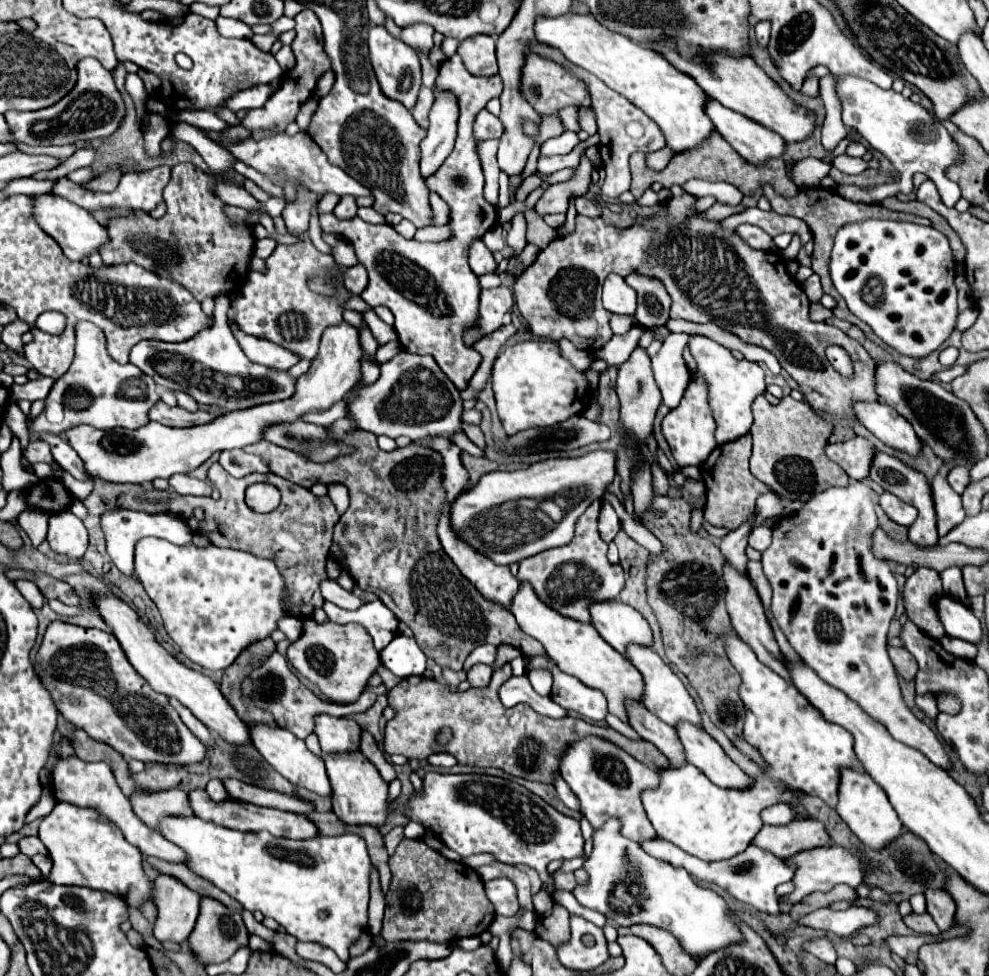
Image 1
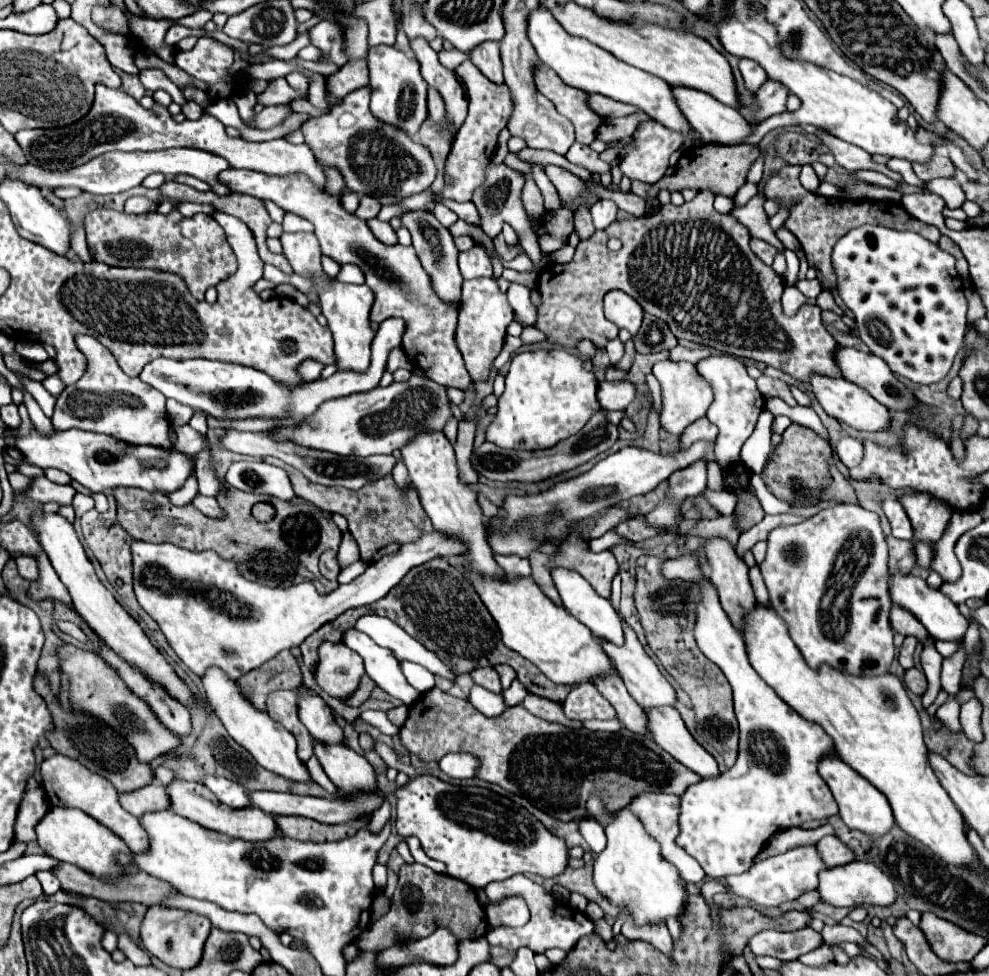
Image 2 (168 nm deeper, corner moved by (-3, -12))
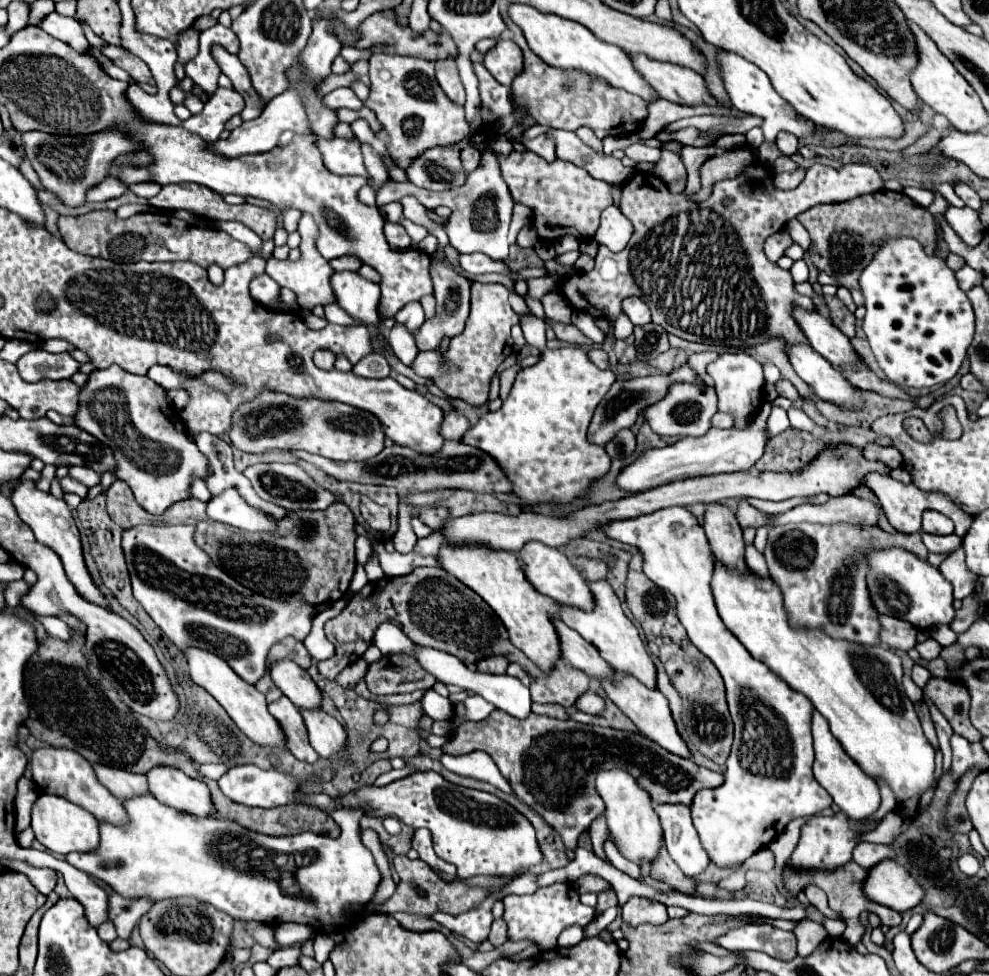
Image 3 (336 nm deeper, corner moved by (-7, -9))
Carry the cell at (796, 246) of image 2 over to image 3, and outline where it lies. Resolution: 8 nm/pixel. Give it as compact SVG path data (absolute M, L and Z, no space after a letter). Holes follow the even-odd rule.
M792 219L792 241L798 243L804 251L810 247L810 235L808 235L808 231L802 227L802 223L798 219Z

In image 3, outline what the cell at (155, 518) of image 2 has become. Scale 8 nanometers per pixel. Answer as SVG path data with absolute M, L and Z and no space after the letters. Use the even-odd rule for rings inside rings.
M114 481L106 491L106 509L112 521L122 529L136 527L142 523L168 523L168 525L190 525L194 523L194 539L212 561L224 569L240 585L254 589L254 593L280 599L280 601L304 601L310 605L334 603L342 599L354 575L354 541L356 541L356 519L344 503L334 503L324 511L290 511L286 519L278 521L276 533L250 533L230 525L220 525L206 517L206 507L198 499L186 499L174 503L164 515L150 515L144 511L130 487L124 481Z

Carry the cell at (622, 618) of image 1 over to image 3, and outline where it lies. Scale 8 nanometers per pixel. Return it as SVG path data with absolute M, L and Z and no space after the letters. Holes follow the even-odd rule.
M530 541L520 549L518 559L522 561L522 569L524 569L526 579L542 595L552 597L554 601L558 601L562 605L576 605L580 609L592 609L592 593L588 589L586 579L570 565L570 561L566 559L566 555L560 549L546 547L544 543L538 543L538 541L536 543Z

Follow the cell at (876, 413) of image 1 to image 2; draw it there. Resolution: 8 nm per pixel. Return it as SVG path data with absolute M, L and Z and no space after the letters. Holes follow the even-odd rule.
M812 376L812 392L822 404L822 408L834 416L836 420L862 430L862 432L882 432L890 428L890 412L886 406L882 406L878 400L874 400L866 390L858 388L856 384L844 380L844 378L826 378L826 376Z

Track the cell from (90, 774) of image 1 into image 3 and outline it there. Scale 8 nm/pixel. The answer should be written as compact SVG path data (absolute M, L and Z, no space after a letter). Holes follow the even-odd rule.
M40 747L32 753L30 769L32 769L32 781L38 785L40 791L60 795L70 803L80 805L82 809L92 813L98 821L112 821L114 825L124 825L128 821L122 803L116 797L112 797L112 793L108 793L104 785L100 785L92 765L76 751L68 751L64 747Z

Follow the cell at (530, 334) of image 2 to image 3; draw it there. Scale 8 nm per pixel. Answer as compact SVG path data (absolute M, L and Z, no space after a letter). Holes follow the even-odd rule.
M548 321L556 333L556 337L560 341L566 341L566 343L572 343L572 345L590 345L592 341L574 325L562 325L562 323L556 323L556 321Z

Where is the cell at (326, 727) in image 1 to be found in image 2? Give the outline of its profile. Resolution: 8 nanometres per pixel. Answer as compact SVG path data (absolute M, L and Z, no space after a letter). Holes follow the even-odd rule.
M298 690L298 714L300 722L308 728L308 732L314 736L314 740L320 740L324 744L346 744L342 726L334 720L330 708L326 702L316 696L314 692L300 692Z

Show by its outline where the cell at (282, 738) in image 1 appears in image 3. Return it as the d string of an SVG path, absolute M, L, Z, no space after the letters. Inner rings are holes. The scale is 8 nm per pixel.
M188 649L184 651L184 657L188 661L188 669L190 669L190 679L204 687L224 709L226 713L234 719L234 723L238 725L238 729L248 735L254 743L258 745L268 745L268 747L280 747L280 749L286 749L286 739L284 739L284 733L280 731L280 725L274 721L274 717L268 713L268 703L264 699L264 695L250 683L246 683L244 679L240 679L232 669L230 665L222 659L222 657L216 657L214 653L208 653L208 651L202 651L202 649Z

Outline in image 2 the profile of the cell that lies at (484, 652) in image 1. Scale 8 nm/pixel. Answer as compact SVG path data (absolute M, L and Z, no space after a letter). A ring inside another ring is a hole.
M496 664L494 670L500 674L500 682L502 682L502 688L506 690L510 686L510 682L516 678L516 672L514 668L510 668L508 664Z

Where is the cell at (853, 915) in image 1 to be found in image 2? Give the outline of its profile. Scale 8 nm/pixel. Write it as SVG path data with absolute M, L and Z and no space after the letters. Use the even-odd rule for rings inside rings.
M802 928L794 932L764 930L748 940L756 956L774 956L780 960L796 960L798 956L818 948L822 944L822 934L814 928Z

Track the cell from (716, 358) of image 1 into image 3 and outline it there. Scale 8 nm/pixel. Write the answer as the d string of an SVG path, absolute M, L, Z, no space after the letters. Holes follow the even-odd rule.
M744 351L724 353L714 363L708 365L708 373L716 381L716 393L718 393L718 399L720 399L718 409L734 413L734 417L736 417L734 425L744 427L748 423L750 415L754 413L754 409L760 407L762 401L764 401L764 395L762 395L762 387L764 387L762 365L752 355L748 355Z

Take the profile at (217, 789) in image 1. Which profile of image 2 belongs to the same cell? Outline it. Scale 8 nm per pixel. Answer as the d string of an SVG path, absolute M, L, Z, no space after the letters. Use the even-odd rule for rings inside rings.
M208 776L204 780L204 786L212 790L212 794L222 802L222 804L228 804L230 808L244 808L248 806L248 792L232 782L232 780L226 780L226 778L220 778L220 776Z

